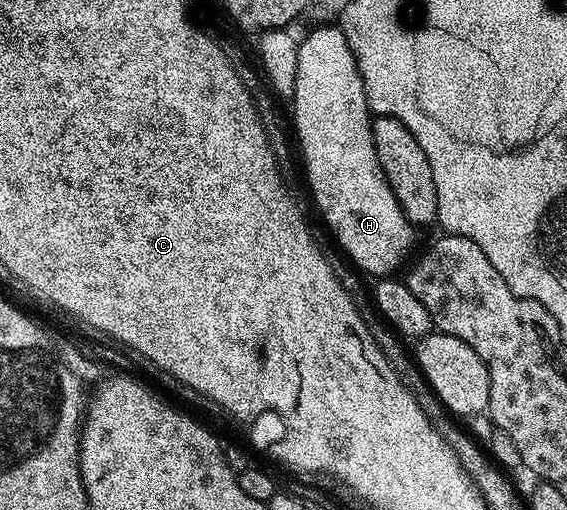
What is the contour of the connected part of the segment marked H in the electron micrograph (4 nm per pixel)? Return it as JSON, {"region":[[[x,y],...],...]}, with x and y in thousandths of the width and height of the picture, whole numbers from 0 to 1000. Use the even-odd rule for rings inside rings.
{"region":[[[563,47],[557,59],[545,61],[536,75],[531,75],[524,102],[524,165],[520,167],[517,206],[520,206],[520,255],[527,261],[527,294],[534,300],[534,325],[541,331],[541,357],[549,363],[549,380],[556,386],[556,404],[563,410],[564,424],[577,433],[586,463],[598,473],[600,486],[619,504],[619,514],[630,527],[642,529],[647,537],[668,537],[661,541],[695,539],[698,535],[695,529],[716,510],[718,496],[723,494],[725,480],[732,475],[735,451],[714,424],[707,400],[700,400],[700,384],[693,384],[693,369],[665,314],[665,290],[658,282],[658,259],[654,257],[658,225],[647,214],[647,190],[637,157],[637,141],[630,133],[623,94],[616,94],[616,78],[607,71],[596,49]]]}

